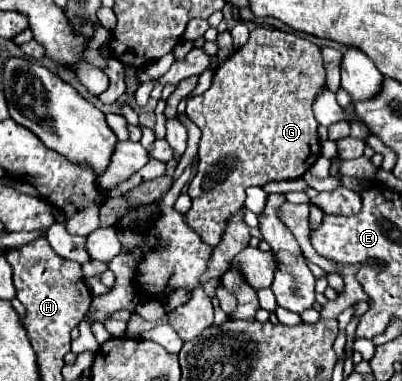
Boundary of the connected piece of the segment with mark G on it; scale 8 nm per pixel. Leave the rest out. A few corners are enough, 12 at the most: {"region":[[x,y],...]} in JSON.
{"region":[[258,27],[186,101],[184,217],[219,243],[250,185],[320,157],[320,47]]}

